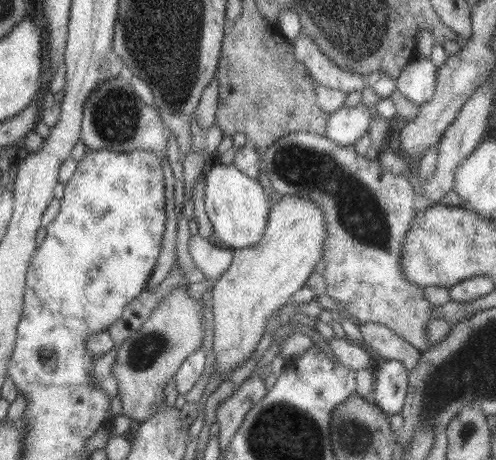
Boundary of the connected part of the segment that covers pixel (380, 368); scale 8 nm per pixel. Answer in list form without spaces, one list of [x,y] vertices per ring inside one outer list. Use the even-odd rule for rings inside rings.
[[[384,360],[372,372],[372,390],[368,399],[387,416],[400,414],[407,390],[408,371],[399,361]]]

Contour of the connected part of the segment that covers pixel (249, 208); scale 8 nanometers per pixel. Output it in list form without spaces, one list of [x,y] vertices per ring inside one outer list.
[[[231,162],[214,165],[204,174],[203,208],[211,222],[211,234],[224,247],[250,248],[263,236],[270,203],[257,179],[245,176]]]

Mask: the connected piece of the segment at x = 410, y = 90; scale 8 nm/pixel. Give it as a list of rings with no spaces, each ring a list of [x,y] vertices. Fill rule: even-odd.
[[[416,57],[396,76],[395,88],[417,106],[428,102],[435,92],[436,66],[425,57]]]

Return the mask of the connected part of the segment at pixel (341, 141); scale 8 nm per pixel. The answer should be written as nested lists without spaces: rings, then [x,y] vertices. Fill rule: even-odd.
[[[361,103],[353,108],[343,106],[328,114],[323,136],[337,146],[352,146],[357,138],[367,132],[373,116],[373,106],[366,108]]]

